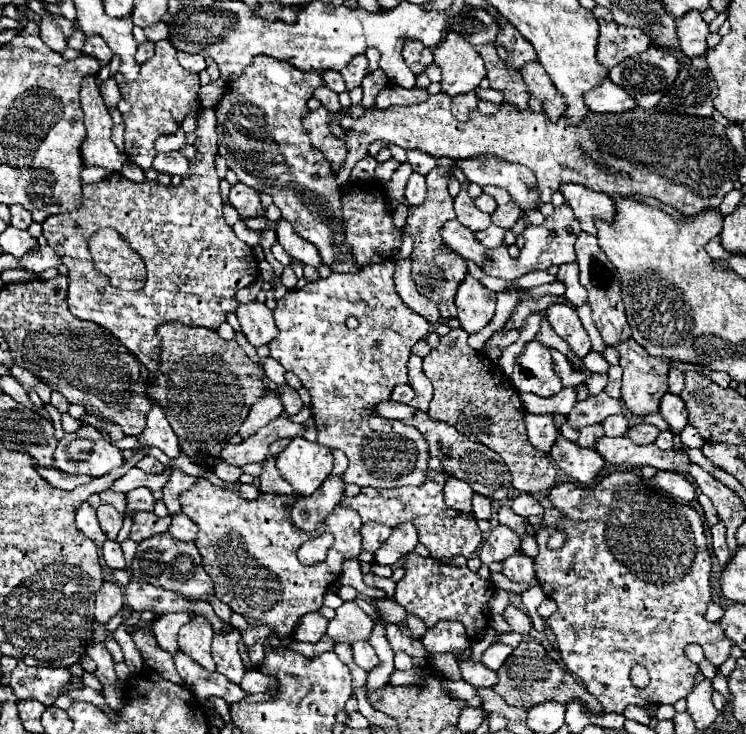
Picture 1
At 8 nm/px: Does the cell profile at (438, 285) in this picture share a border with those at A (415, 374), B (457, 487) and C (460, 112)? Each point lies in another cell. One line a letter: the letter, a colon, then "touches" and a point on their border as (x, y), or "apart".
A: apart
B: apart
C: apart

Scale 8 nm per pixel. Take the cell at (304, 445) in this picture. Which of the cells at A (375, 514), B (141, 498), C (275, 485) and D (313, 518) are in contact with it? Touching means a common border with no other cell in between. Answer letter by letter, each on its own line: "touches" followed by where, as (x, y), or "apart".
A: apart
B: apart
C: touches (283, 477)
D: touches (311, 493)

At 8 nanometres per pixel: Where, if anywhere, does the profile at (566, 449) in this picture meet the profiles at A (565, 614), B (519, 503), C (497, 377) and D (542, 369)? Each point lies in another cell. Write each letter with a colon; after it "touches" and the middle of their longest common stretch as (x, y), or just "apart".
A: touches (580, 484)
B: apart
C: touches (553, 463)
D: apart

